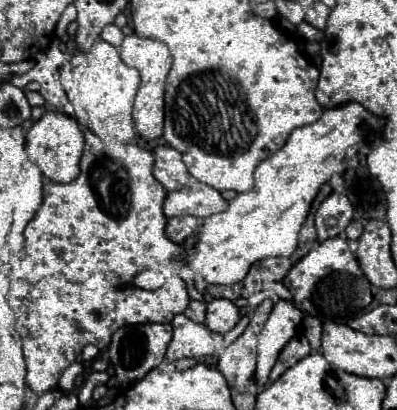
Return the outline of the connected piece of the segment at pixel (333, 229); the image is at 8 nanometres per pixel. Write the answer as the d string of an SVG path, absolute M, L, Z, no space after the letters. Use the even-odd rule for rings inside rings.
M342 193L328 195L316 211L318 239L324 241L324 239L340 235L353 218L354 206L346 195L342 195ZM328 219L334 219L334 225L328 225L326 223Z

